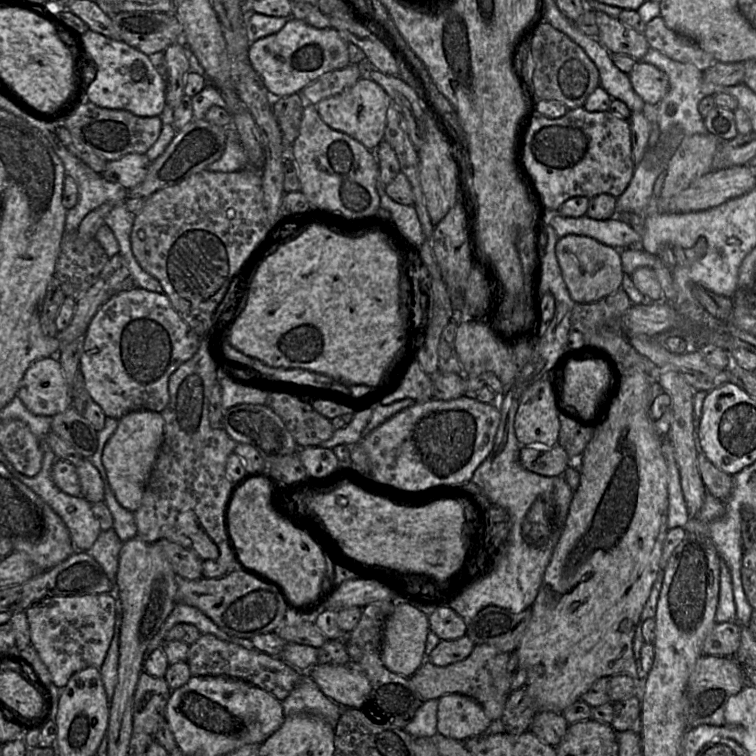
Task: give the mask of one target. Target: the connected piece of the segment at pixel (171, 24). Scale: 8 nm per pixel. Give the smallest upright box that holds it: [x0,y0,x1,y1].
[109,11,183,55]

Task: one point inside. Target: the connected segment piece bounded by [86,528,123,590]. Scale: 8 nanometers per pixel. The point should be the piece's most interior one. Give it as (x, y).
(106, 549)

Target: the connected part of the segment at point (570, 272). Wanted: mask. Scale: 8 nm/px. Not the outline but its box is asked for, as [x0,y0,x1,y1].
[556,234,623,303]

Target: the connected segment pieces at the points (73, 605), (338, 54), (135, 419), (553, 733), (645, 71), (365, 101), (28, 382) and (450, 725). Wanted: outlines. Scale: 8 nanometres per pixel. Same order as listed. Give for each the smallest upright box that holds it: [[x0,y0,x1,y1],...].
[[26,593,115,689],[248,16,350,97],[102,410,164,512],[529,711,569,747],[629,61,669,105],[316,77,389,150],[16,355,72,416],[437,694,491,742]]

